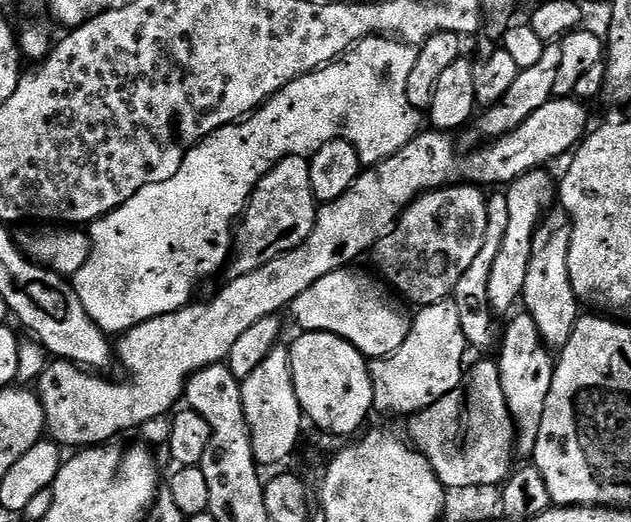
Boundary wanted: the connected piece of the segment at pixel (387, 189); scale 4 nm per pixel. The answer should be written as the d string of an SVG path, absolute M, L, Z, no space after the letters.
M555 97L545 103L545 107L537 107L521 127L503 137L494 138L484 149L471 153L468 157L455 157L454 136L443 131L423 131L414 137L401 151L385 159L380 165L364 168L359 177L337 199L318 206L315 214L315 226L309 235L293 251L282 253L277 259L265 262L260 269L243 271L240 277L235 277L231 285L227 285L212 301L204 305L192 303L176 313L161 315L133 327L128 333L122 334L117 341L117 361L124 365L135 376L135 385L122 385L119 381L106 381L106 376L96 375L71 361L52 360L37 382L37 392L43 410L47 416L46 432L50 440L60 447L79 445L75 447L99 447L110 437L123 433L126 429L135 429L138 425L147 425L158 417L166 418L180 404L184 396L187 381L195 373L205 367L226 362L229 351L233 351L233 343L266 317L282 314L301 295L301 291L309 291L317 279L325 279L325 275L333 275L333 271L354 266L359 256L370 254L376 243L385 239L395 230L399 217L410 205L425 193L433 193L437 189L446 189L449 185L470 183L476 187L500 185L506 187L530 169L541 169L550 166L550 161L558 157L566 158L582 142L589 132L587 126L588 106L578 99L571 97Z

